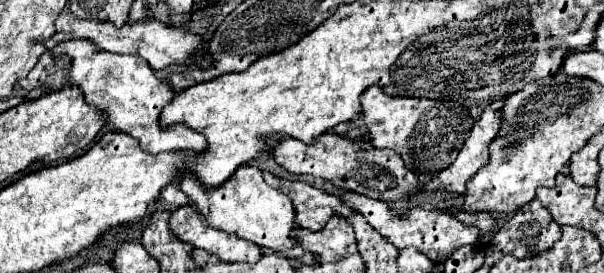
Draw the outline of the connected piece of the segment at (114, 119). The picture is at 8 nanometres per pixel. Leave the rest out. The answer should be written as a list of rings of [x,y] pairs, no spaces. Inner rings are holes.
[[[85,39],[63,41],[55,45],[49,53],[55,59],[57,57],[71,59],[71,65],[65,73],[67,83],[77,85],[83,91],[85,101],[93,109],[97,109],[101,115],[105,115],[105,121],[113,125],[117,131],[123,131],[135,137],[143,151],[159,153],[169,149],[189,149],[189,151],[205,149],[207,145],[205,137],[201,137],[201,133],[193,133],[185,125],[175,125],[169,129],[159,127],[159,113],[171,101],[173,89],[169,89],[165,81],[157,79],[149,63],[141,61],[141,57],[111,55],[105,51],[97,51],[97,45]]]

